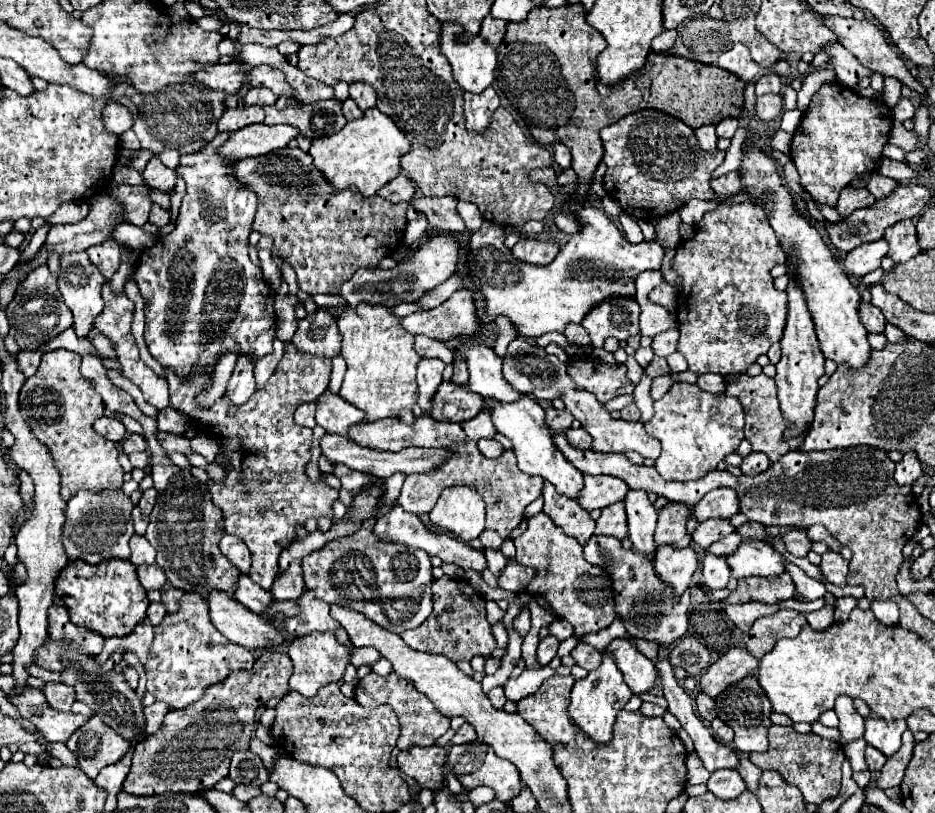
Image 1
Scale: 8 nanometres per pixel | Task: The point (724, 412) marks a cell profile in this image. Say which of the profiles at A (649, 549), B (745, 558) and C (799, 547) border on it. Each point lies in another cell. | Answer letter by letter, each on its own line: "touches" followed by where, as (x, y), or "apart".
A: apart
B: apart
C: apart

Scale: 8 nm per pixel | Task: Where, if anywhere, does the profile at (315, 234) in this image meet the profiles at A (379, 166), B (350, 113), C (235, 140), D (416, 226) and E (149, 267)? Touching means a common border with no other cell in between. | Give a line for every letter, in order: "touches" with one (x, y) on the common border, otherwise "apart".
A: touches (332, 183)
B: apart
C: touches (260, 155)
D: touches (404, 231)
E: touches (246, 187)

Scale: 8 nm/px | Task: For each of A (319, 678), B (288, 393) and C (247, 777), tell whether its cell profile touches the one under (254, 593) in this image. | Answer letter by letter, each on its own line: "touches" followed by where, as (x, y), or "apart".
A: apart
B: touches (257, 583)
C: apart

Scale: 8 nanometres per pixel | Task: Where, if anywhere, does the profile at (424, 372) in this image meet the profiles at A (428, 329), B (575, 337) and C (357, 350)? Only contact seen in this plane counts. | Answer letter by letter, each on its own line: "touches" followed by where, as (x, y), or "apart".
A: apart
B: apart
C: touches (416, 380)

